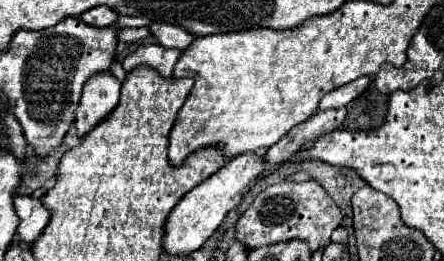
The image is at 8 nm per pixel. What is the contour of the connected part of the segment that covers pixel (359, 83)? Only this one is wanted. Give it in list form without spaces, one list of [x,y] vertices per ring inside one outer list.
[[[363,76],[363,78],[357,78],[345,86],[339,86],[335,88],[333,92],[325,94],[323,100],[319,102],[319,110],[327,110],[327,108],[343,108],[347,106],[351,100],[355,100],[357,96],[363,94],[363,90],[369,86],[371,78],[369,76]]]

